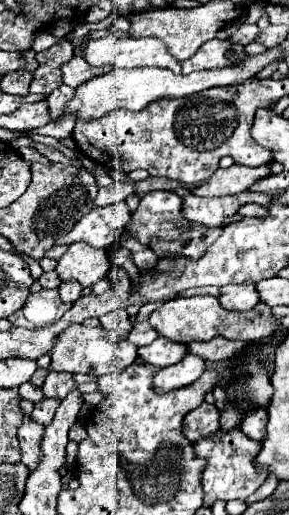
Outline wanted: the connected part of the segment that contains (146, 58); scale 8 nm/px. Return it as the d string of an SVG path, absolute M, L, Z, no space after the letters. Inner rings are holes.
M108 35L104 39L90 41L84 53L90 65L110 65L110 67L164 67L180 73L180 61L174 59L166 43L158 37L116 37ZM108 61L108 63L98 63Z

